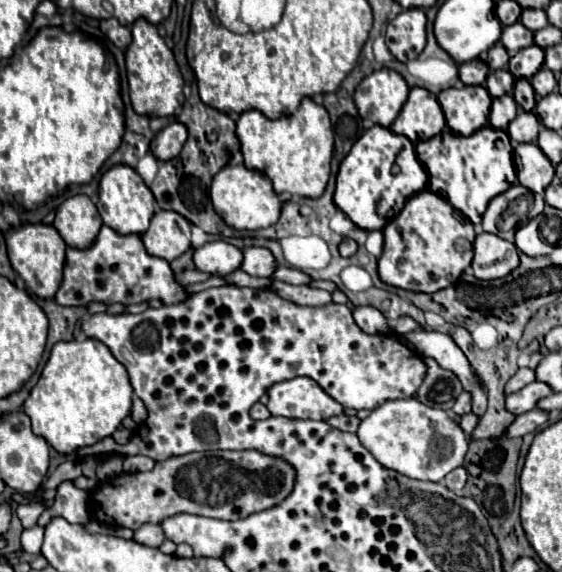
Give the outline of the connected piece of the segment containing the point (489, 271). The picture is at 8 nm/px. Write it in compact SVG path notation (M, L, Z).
M489 233L477 235L473 243L473 253L475 255L471 267L477 279L489 281L489 279L505 277L519 265L517 247L497 235L489 235Z

